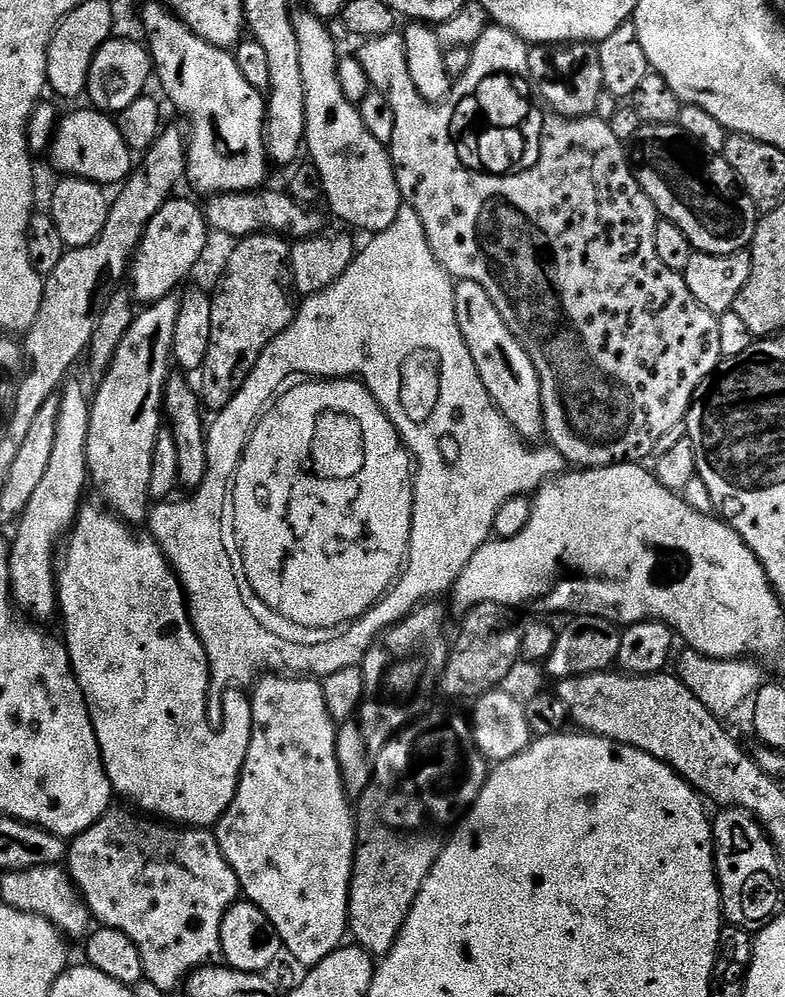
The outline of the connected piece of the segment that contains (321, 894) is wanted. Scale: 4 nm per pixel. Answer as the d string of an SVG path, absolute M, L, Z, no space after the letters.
M264 674L251 685L250 699L252 701L252 733L250 746L246 750L246 762L242 766L240 781L234 794L234 800L222 814L222 818L214 825L214 835L226 862L238 874L241 893L251 903L257 904L272 923L272 929L280 935L280 943L285 953L289 952L298 963L311 966L322 962L345 943L348 931L348 895L352 885L352 867L356 861L356 825L354 804L348 791L344 789L344 776L340 772L340 763L336 753L337 721L330 718L330 710L326 710L326 698L322 698L322 683L316 678L305 678L300 674Z

